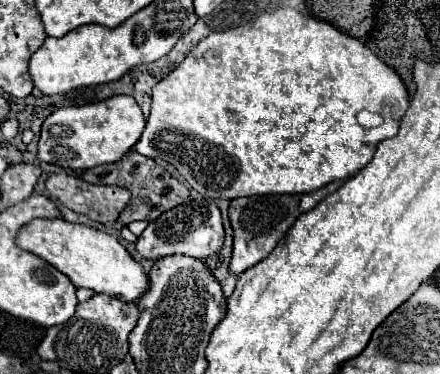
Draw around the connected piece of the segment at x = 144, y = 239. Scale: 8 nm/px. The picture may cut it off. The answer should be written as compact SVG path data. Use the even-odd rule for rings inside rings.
M190 198L188 202L164 212L154 222L148 224L148 228L138 236L136 250L144 258L164 258L172 254L186 254L194 258L208 258L216 254L224 244L224 228L222 228L222 216L220 208L210 198Z

